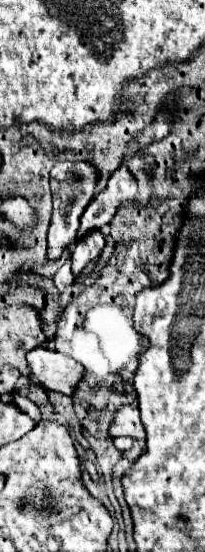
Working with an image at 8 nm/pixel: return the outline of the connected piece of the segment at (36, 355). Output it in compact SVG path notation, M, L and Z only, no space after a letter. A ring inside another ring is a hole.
M37 347L27 353L29 367L33 369L33 381L41 383L49 391L59 391L73 397L77 383L83 379L83 367L75 359L45 347Z

